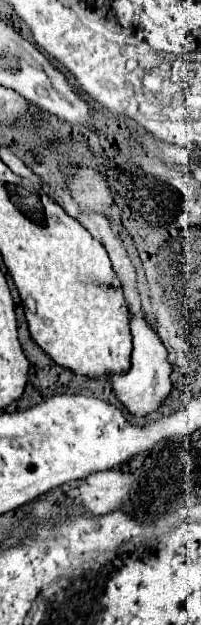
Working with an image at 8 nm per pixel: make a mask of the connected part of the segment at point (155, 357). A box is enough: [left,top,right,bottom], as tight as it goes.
[113,316,171,418]

